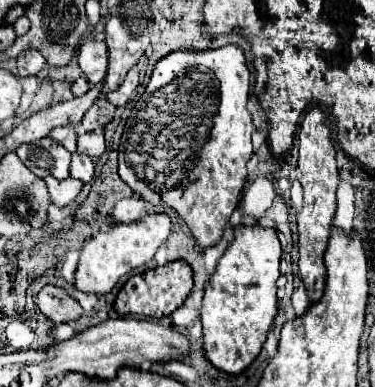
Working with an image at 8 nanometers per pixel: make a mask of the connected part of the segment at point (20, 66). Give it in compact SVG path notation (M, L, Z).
M27 50L17 56L17 70L21 78L35 76L39 70L43 70L43 66L45 66L45 58L37 50Z

